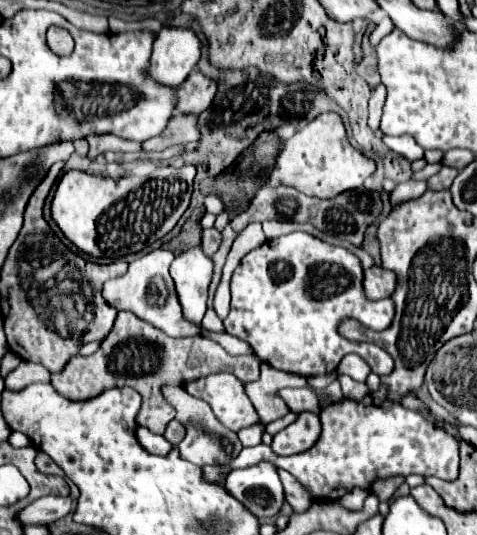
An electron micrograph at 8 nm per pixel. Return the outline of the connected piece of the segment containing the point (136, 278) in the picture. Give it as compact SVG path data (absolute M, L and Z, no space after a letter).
M154 249L148 255L132 261L124 275L114 277L114 279L104 283L104 291L102 291L104 299L114 307L118 303L118 311L128 309L128 311L136 313L140 319L144 319L144 321L160 327L162 331L166 331L170 337L198 335L198 325L188 323L180 313L180 303L178 303L178 295L174 289L174 281L168 273L174 257L176 255L168 249Z

